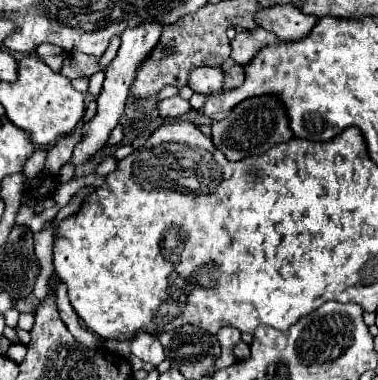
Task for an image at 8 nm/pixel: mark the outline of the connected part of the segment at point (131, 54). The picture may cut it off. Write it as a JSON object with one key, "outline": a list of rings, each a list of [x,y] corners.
{"outline":[[[140,23],[140,27],[128,27],[128,31],[124,31],[122,35],[122,45],[118,49],[118,55],[114,57],[114,61],[108,65],[108,71],[106,71],[106,79],[104,79],[104,87],[102,87],[102,93],[100,97],[96,99],[98,103],[98,113],[96,117],[84,125],[84,139],[76,145],[74,149],[74,155],[72,155],[72,163],[74,165],[82,165],[86,163],[96,151],[100,151],[110,135],[110,131],[118,125],[118,119],[122,117],[124,113],[124,103],[128,99],[128,89],[130,89],[130,83],[132,79],[136,77],[140,65],[144,63],[144,59],[148,57],[148,53],[156,47],[158,39],[160,39],[160,33],[162,33],[162,27],[160,23]]]}

